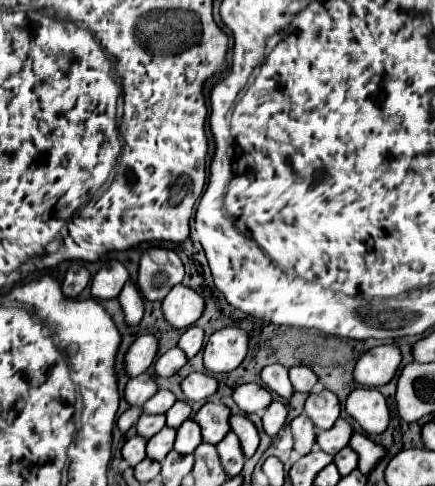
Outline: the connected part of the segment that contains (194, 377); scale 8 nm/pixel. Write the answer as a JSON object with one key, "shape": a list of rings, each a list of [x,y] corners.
{"shape":[[[192,372],[180,382],[180,388],[188,400],[206,400],[216,392],[218,382],[212,376]]]}

